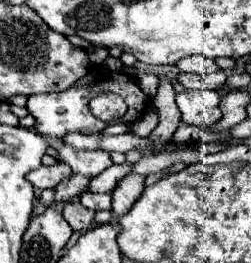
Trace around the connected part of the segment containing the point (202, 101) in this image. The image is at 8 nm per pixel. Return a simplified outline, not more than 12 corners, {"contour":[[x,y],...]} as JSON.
{"contour":[[182,91],[176,105],[188,125],[222,117],[218,91]]}

